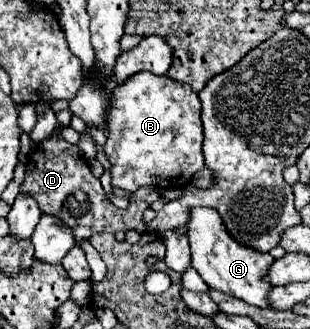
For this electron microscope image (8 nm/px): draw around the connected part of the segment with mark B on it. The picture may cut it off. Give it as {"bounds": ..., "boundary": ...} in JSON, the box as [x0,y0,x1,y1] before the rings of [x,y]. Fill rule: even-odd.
{"bounds":[104,71,204,193],"boundary":[[[140,71],[136,75],[132,75],[128,81],[124,81],[122,85],[118,85],[114,89],[114,101],[112,101],[112,109],[108,113],[108,139],[106,139],[106,145],[104,145],[104,153],[106,153],[106,159],[112,163],[112,187],[114,189],[124,189],[128,193],[134,193],[136,189],[140,187],[158,187],[158,189],[184,189],[184,185],[190,183],[192,175],[198,173],[200,169],[204,169],[204,157],[202,157],[202,119],[200,119],[200,111],[202,111],[202,105],[200,105],[200,97],[186,85],[186,83],[178,83],[170,77],[158,77],[158,75],[152,75],[150,71]]]}

